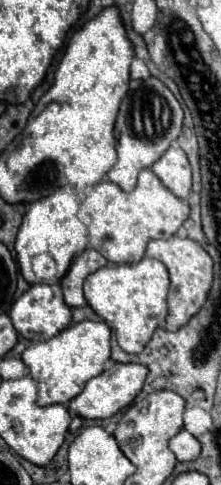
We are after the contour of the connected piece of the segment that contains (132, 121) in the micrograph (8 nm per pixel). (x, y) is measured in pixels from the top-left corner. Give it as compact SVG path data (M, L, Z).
M155 76L145 80L131 80L129 92L121 102L119 118L115 122L117 138L117 162L107 172L109 180L121 186L125 192L133 190L137 184L137 174L143 168L153 166L157 158L171 146L183 128L183 108L173 96L173 92Z

